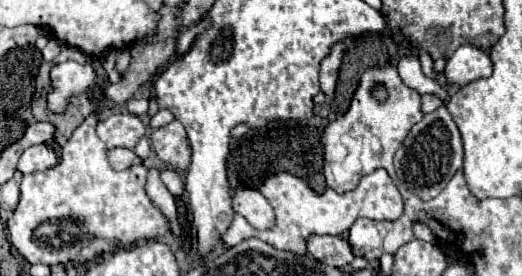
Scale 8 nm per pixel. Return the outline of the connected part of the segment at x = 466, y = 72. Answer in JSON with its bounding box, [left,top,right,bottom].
[445,45,493,85]

